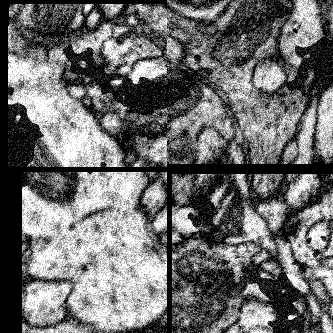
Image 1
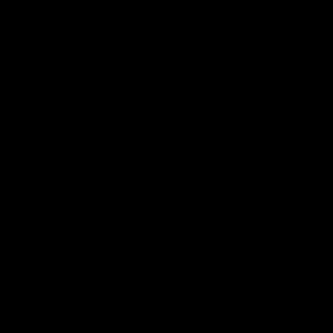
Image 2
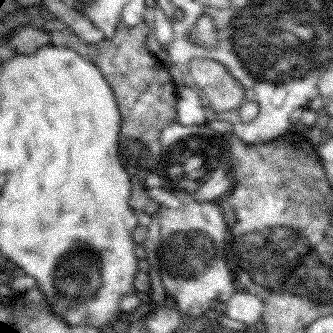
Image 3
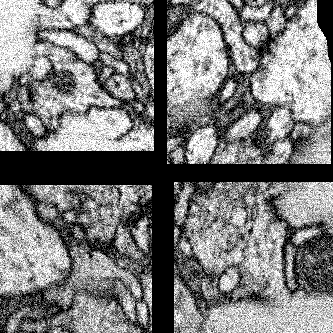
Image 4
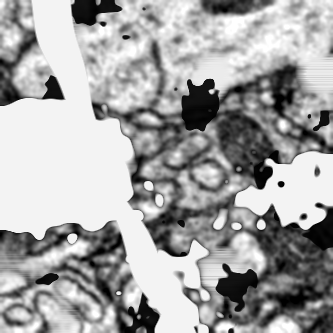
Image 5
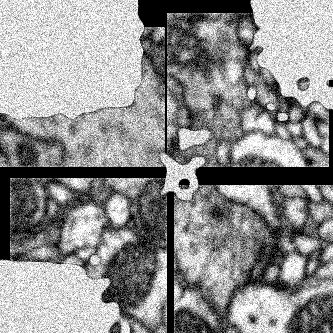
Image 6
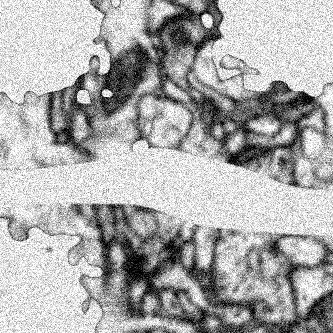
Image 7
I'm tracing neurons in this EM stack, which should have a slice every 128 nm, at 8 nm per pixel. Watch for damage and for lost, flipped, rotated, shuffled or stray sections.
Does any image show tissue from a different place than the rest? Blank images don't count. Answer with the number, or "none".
none

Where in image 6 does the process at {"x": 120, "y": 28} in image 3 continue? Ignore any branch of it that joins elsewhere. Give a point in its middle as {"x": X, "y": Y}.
{"x": 210, "y": 61}

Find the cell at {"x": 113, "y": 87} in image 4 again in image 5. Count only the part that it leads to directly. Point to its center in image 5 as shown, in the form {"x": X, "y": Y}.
{"x": 302, "y": 263}

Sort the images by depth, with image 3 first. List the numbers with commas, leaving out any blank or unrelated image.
3, 6, 1, 5, 7, 4

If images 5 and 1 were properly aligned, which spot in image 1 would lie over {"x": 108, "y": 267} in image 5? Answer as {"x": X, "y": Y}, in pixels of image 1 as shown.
{"x": 285, "y": 217}

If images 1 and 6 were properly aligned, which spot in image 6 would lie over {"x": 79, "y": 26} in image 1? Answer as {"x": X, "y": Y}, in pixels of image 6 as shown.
{"x": 38, "y": 202}

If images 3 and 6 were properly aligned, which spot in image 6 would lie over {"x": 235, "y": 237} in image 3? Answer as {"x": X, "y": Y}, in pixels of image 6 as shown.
{"x": 158, "y": 238}

